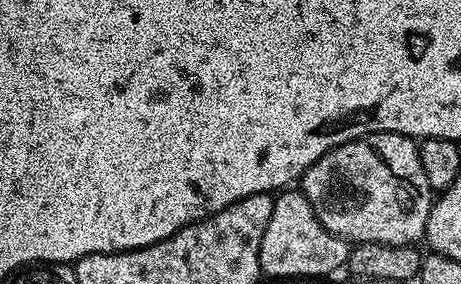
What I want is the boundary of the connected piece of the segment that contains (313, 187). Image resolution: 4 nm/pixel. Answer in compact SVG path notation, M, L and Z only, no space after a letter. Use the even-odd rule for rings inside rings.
M367 134L329 150L299 179L299 189L307 196L315 216L327 232L350 244L374 242L392 246L411 246L425 238L425 225L435 201L435 191L429 186L419 160L418 143L406 134Z

